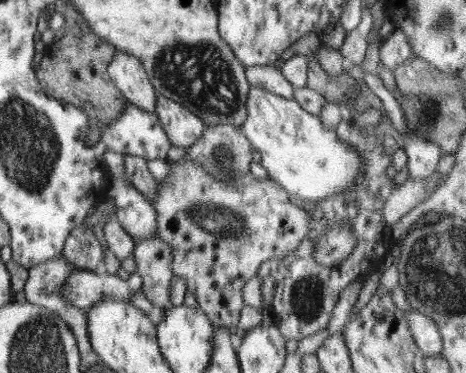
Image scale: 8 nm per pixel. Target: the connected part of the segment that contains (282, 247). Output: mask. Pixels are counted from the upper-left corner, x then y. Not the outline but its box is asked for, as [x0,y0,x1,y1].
[151,158,314,340]

